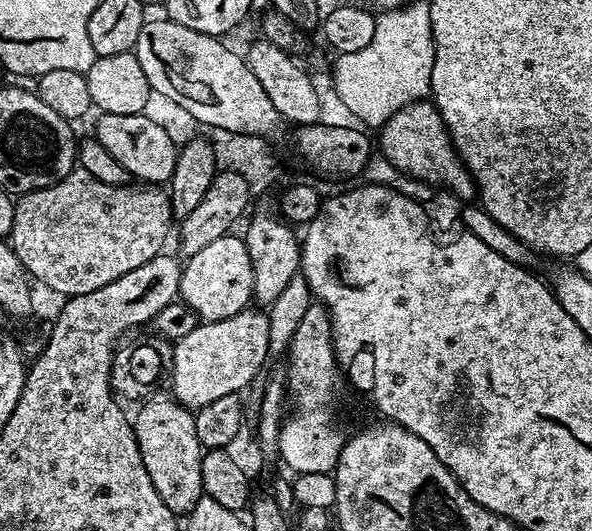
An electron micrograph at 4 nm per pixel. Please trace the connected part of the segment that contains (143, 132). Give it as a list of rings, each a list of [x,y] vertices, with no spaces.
[[[101,113],[96,122],[96,138],[100,146],[125,170],[133,174],[133,179],[144,184],[168,184],[172,181],[174,164],[178,153],[177,143],[172,143],[168,130],[159,126],[154,119],[142,114]]]

